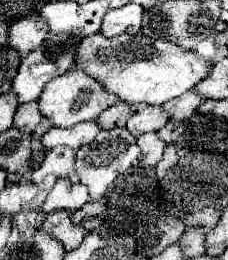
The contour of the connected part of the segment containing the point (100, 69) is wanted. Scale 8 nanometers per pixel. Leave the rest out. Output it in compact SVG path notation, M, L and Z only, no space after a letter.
M96 33L82 39L78 45L78 63L74 65L84 67L90 77L98 79L98 83L102 83L108 93L116 95L124 103L164 105L202 81L208 75L212 61L198 57L194 51L182 51L178 45L162 39L128 33L108 39Z

